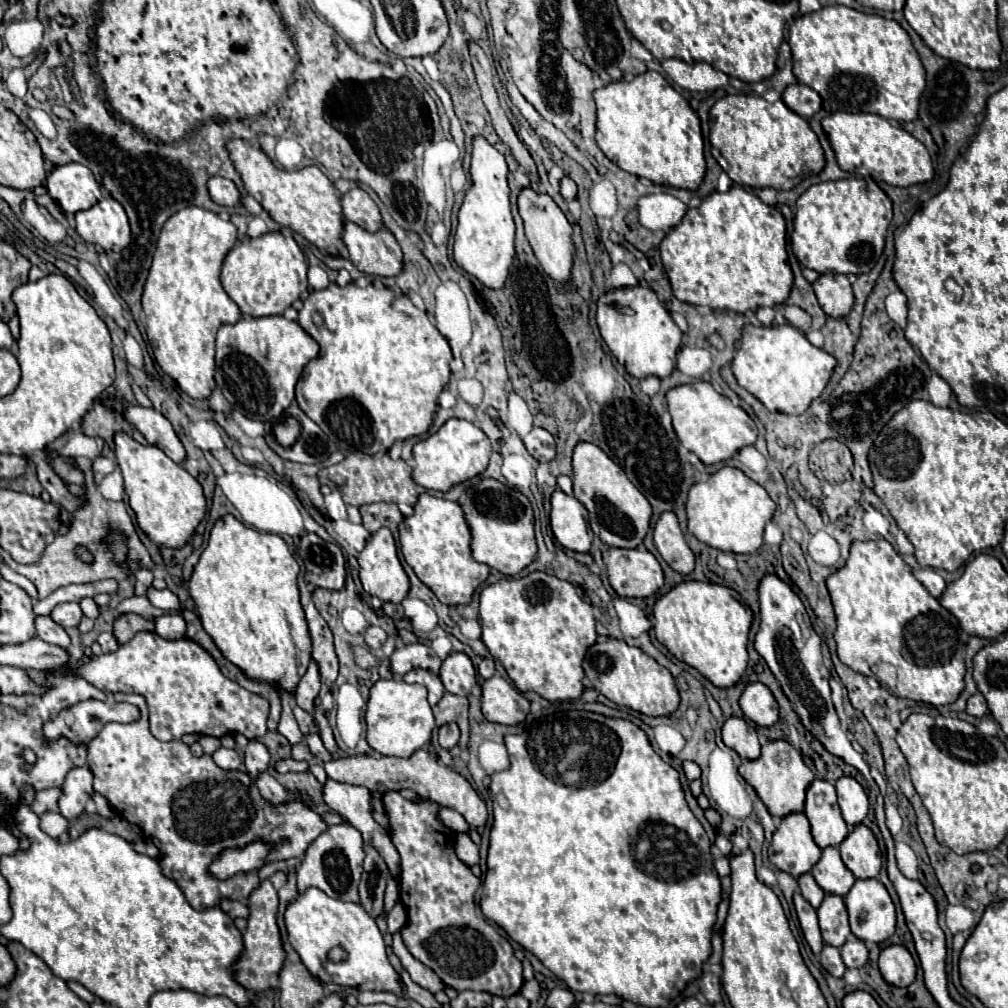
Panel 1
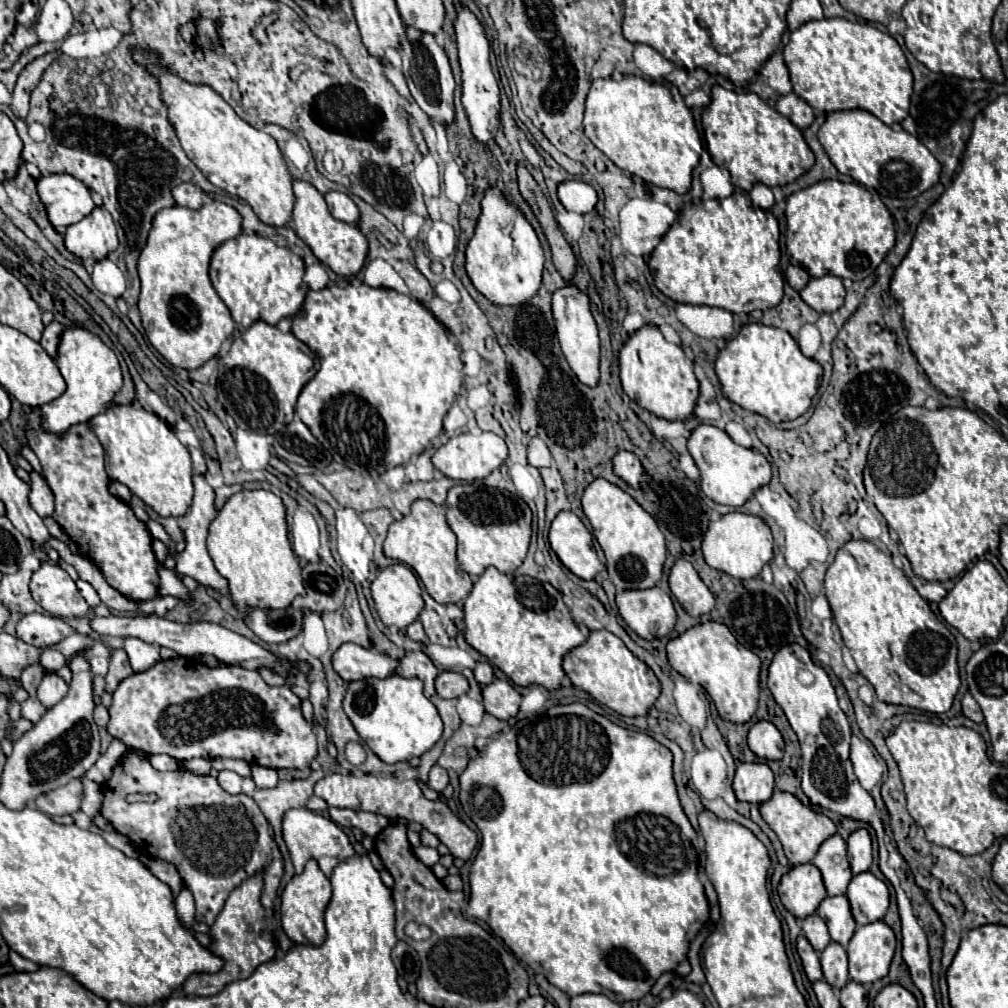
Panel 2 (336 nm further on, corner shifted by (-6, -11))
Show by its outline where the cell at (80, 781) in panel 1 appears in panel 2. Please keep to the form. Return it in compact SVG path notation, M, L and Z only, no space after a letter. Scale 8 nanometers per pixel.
M78 778L70 780L66 786L40 794L34 800L36 808L48 816L74 814L80 810L80 802L82 802L82 782Z

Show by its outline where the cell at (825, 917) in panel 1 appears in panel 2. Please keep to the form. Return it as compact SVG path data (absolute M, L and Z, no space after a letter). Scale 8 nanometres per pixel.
M830 942L822 952L820 952L820 964L822 964L822 974L824 980L834 988L840 990L848 984L848 956L844 946Z

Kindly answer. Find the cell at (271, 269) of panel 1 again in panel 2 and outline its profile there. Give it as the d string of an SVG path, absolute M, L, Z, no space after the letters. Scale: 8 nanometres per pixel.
M238 234L222 242L210 260L210 280L222 302L228 306L232 320L248 328L256 320L278 324L282 318L296 314L306 298L304 262L288 246L278 246L258 234Z

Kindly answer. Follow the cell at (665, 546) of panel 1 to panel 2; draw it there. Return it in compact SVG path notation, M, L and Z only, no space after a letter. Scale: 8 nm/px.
M678 560L670 570L670 590L680 606L690 616L704 616L714 608L714 596L708 586L700 580L698 572L688 560Z

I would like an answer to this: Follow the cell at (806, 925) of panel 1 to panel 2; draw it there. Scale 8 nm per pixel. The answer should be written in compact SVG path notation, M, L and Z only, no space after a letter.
M800 936L796 940L796 950L798 950L798 956L802 960L802 968L808 976L810 982L816 982L816 980L822 980L822 968L820 968L820 960L818 960L818 952L814 952L814 948L810 948L808 940L804 936Z

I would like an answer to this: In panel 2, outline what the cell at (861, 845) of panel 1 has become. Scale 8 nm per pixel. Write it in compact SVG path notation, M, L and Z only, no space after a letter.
M872 872L854 876L848 884L846 898L858 926L882 920L888 910L888 886Z

